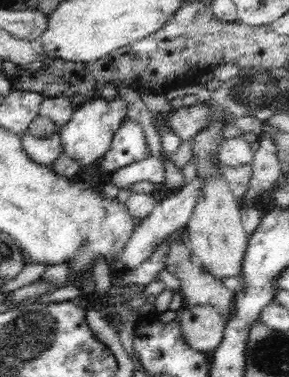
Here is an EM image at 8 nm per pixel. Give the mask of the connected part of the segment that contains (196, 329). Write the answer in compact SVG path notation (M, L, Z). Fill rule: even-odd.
M212 306L183 307L177 319L186 344L196 351L212 352L224 337L224 320Z

